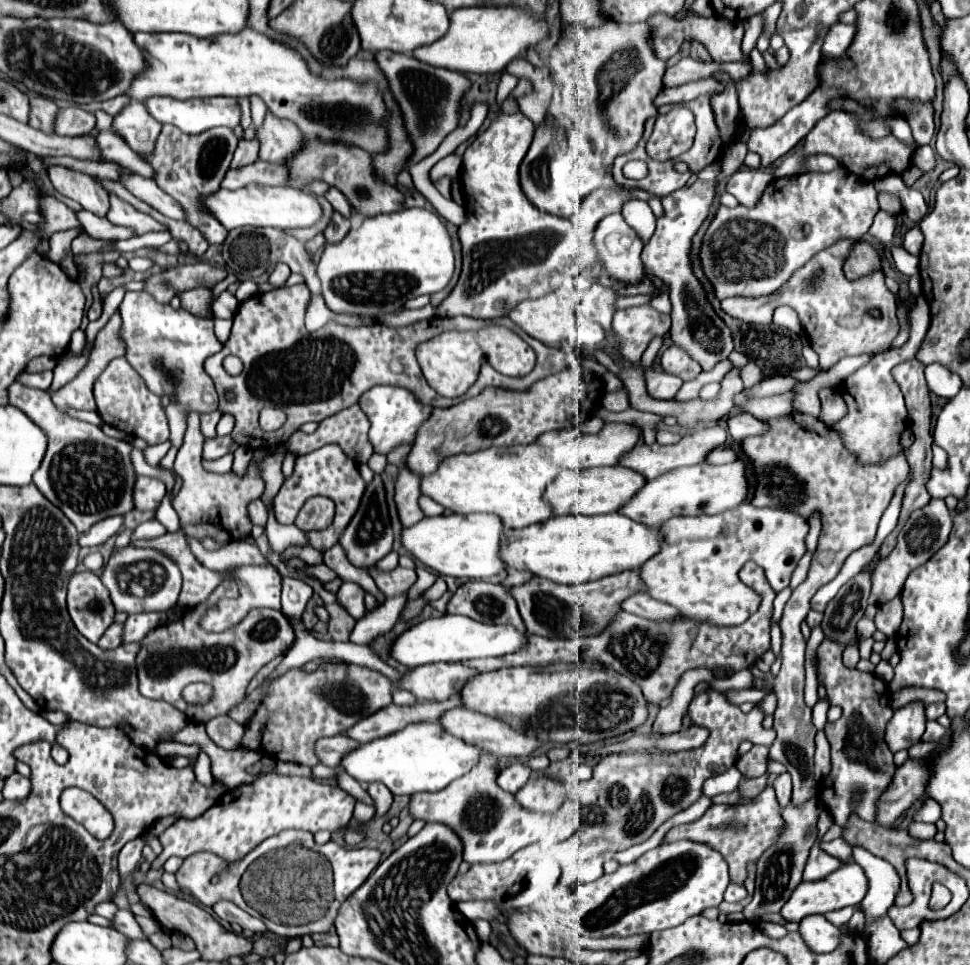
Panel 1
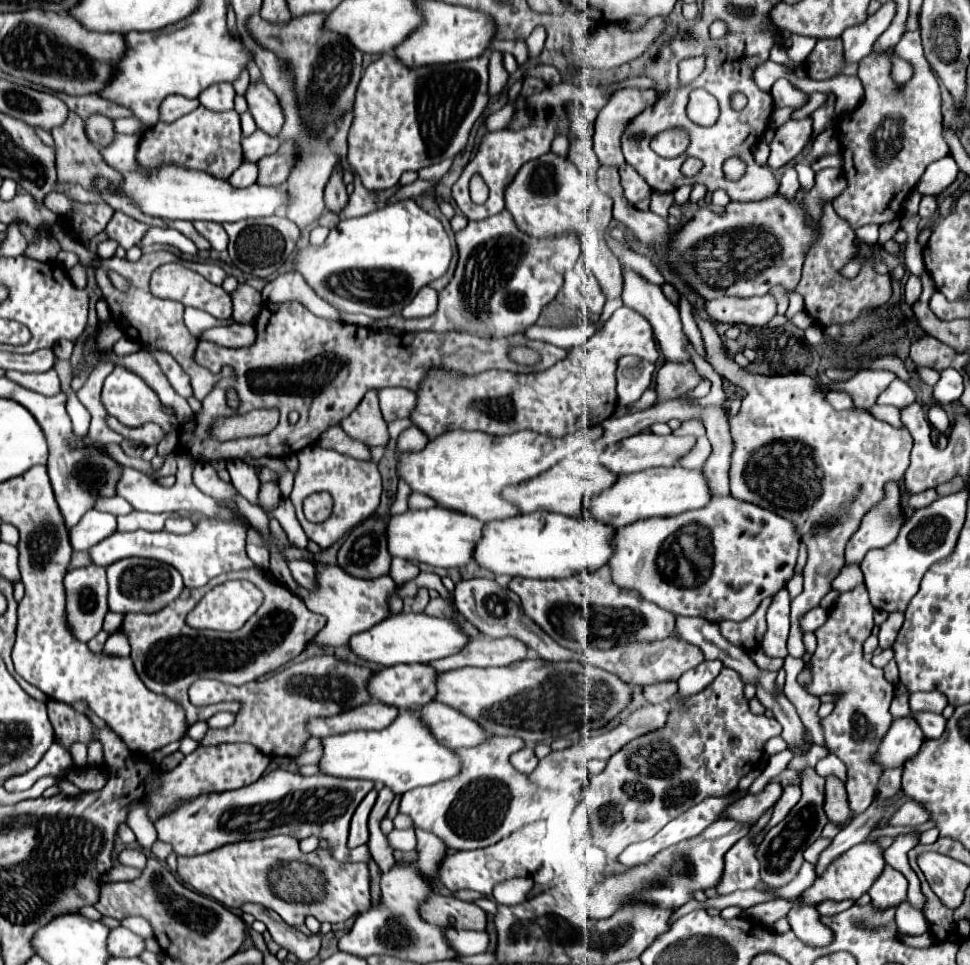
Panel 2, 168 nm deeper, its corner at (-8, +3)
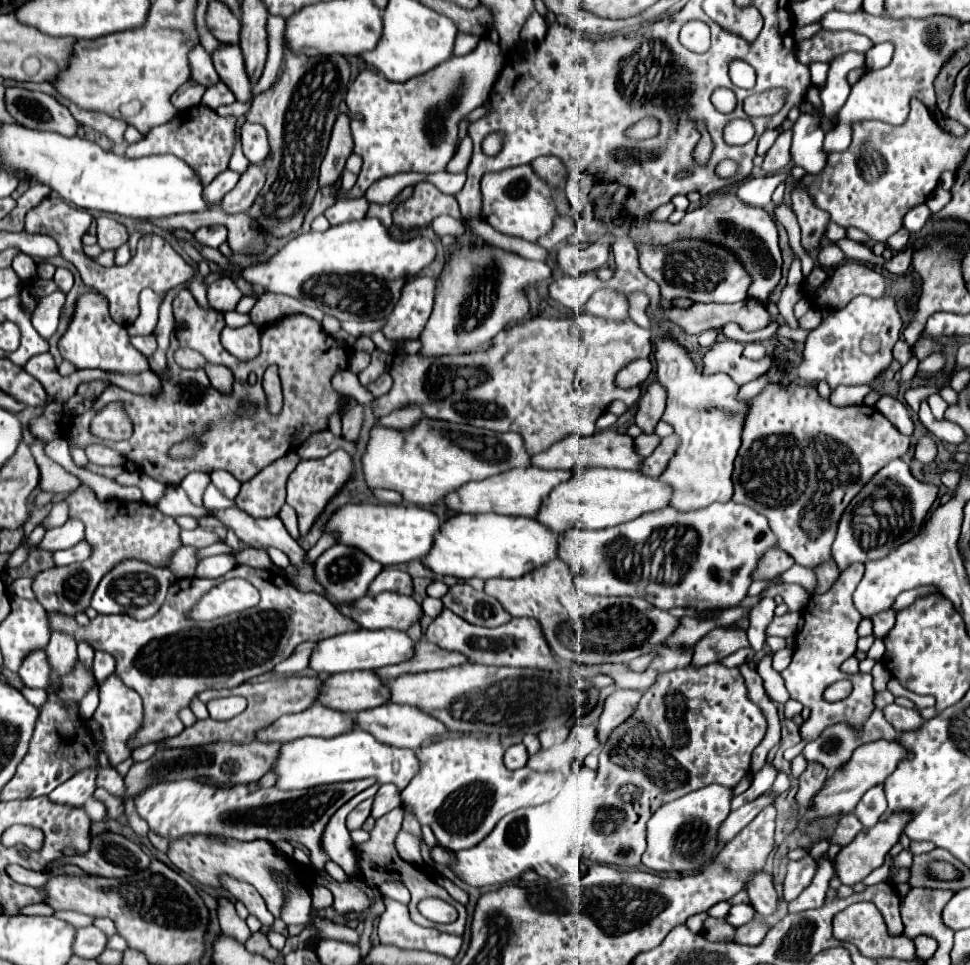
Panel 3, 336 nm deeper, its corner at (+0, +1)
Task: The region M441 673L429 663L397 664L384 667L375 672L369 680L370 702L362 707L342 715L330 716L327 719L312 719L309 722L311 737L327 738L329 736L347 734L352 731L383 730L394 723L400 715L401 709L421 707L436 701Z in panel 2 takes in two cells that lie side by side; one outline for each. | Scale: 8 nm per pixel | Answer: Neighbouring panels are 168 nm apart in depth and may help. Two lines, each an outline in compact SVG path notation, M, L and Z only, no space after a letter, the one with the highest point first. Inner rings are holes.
M429 663L384 667L369 680L370 697L399 709L421 707L436 701L440 677Z
M370 699L368 704L353 708L353 711L342 715L330 716L327 719L312 719L308 727L311 737L320 739L352 731L377 731L394 723L400 712L401 709L396 706Z

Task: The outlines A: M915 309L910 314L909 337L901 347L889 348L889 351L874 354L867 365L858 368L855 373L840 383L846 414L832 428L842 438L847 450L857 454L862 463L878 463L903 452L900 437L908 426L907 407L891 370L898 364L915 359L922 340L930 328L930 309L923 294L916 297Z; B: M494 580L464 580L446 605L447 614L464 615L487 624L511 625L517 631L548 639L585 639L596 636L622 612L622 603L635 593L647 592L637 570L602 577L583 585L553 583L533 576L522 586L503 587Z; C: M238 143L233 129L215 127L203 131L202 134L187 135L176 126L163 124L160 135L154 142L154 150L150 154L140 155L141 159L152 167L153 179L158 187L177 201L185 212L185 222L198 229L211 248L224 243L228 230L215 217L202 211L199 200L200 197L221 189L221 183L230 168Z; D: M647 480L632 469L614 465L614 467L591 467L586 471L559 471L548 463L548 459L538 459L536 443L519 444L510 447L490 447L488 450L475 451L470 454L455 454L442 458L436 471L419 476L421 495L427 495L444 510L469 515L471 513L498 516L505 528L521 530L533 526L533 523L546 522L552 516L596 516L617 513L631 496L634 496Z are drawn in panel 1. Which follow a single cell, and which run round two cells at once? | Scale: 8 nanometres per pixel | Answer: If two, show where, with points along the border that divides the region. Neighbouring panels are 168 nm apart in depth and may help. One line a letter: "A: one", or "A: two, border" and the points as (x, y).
A: one
B: two, border (509, 588), (508, 591), (514, 599), (526, 632)
C: one
D: two, border (559, 471), (544, 488), (543, 494), (544, 499), (552, 509), (553, 515)

